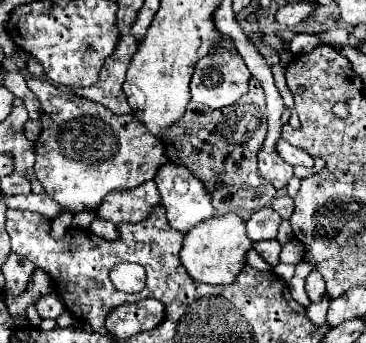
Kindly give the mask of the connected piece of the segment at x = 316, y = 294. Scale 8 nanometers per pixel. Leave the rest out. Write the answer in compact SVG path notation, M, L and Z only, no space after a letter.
M314 269L310 275L308 275L308 297L312 303L318 303L322 299L322 293L326 291L326 285L324 285L324 279L322 275Z

